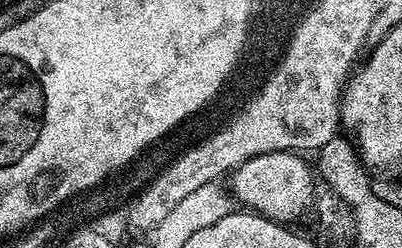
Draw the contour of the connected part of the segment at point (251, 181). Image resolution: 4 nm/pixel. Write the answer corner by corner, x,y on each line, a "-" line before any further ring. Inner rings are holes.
278,151
247,160
230,175
230,191
235,202
258,215
273,219
275,223
295,224
295,219
302,218
316,199
316,175
304,159
307,158
300,153
-
263,163
276,163
276,167
268,167
256,175
255,167
260,167

